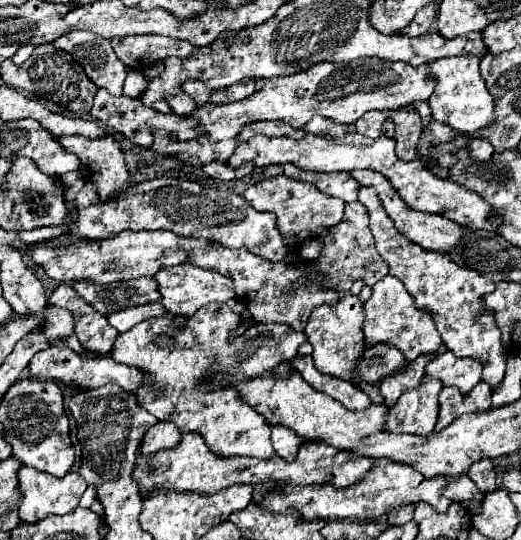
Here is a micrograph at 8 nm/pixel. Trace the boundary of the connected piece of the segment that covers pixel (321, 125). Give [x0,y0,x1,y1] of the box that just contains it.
[304,117,354,137]

